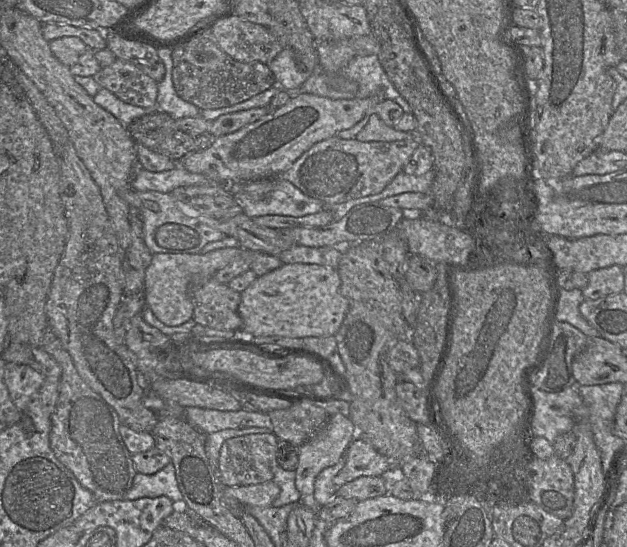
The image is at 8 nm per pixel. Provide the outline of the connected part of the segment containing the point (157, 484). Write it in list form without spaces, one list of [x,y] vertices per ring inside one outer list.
[[[173,464],[152,475],[136,473],[133,484],[123,500],[155,498],[166,496],[176,504],[183,504],[183,496],[179,490]]]

